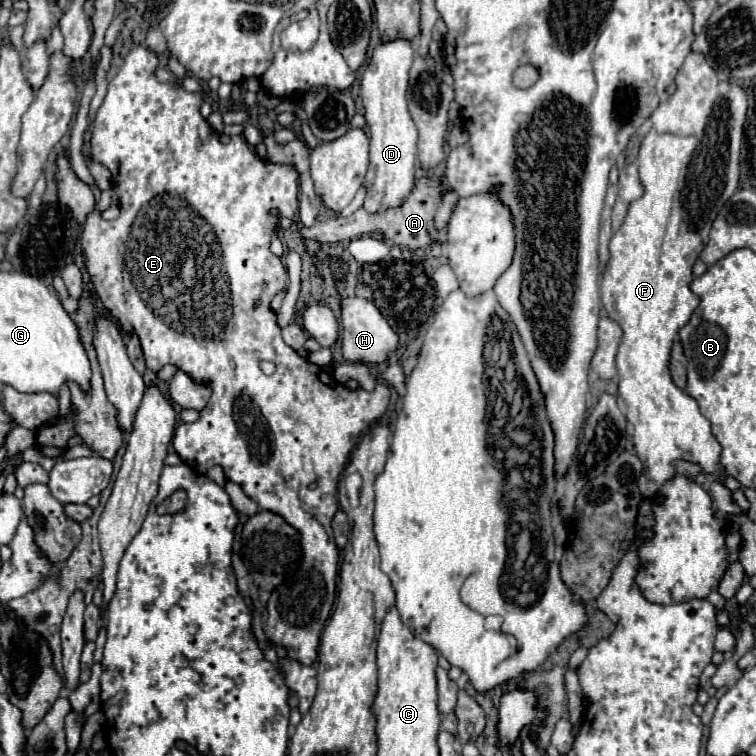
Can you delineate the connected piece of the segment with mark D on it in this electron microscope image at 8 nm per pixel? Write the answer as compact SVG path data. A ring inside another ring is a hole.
M381 40L369 56L371 62L367 62L363 68L361 100L365 106L365 120L371 134L369 170L365 176L367 196L363 204L367 212L377 212L401 204L407 198L407 192L411 192L413 188L417 162L417 128L407 110L406 98L413 56L415 50L411 40Z

